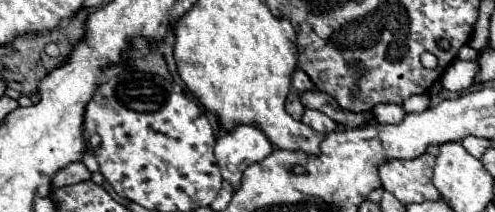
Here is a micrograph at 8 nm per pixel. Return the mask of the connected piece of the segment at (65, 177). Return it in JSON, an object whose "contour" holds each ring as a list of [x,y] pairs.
{"contour":[[[73,162],[55,176],[53,186],[61,188],[67,184],[79,184],[79,182],[87,182],[87,180],[91,180],[91,172],[87,170],[87,166],[83,162]]]}

